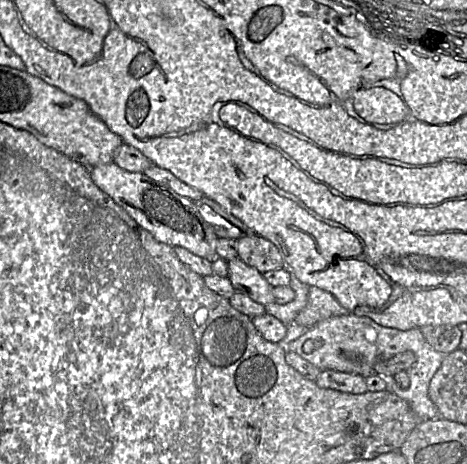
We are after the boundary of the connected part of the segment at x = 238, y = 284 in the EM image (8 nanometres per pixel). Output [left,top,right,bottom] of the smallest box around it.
[225,258,275,305]

